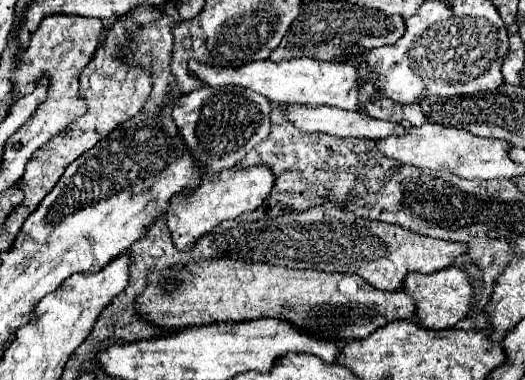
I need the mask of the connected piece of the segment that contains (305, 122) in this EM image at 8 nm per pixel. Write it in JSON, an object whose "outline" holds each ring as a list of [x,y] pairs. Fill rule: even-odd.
{"outline":[[[286,106],[286,120],[298,128],[300,132],[320,132],[320,134],[328,134],[328,136],[338,136],[338,138],[386,138],[392,134],[404,134],[404,128],[400,124],[392,124],[392,122],[384,122],[384,120],[374,120],[368,118],[364,112],[350,112],[350,110],[336,110],[334,106]]]}

